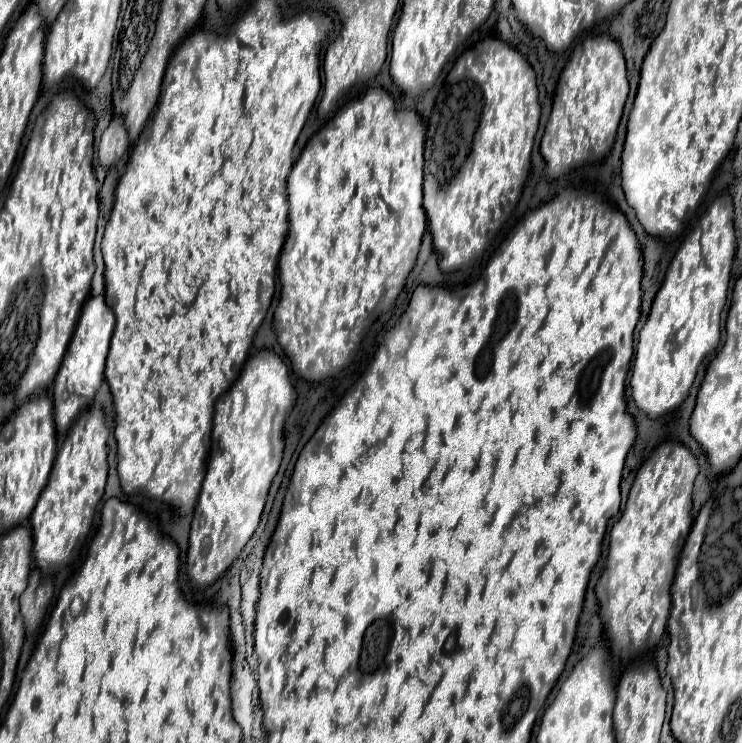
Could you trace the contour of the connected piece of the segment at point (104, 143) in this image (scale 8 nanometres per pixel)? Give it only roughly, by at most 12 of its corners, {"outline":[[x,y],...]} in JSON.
{"outline":[[113,118],[99,140],[101,166],[113,166],[129,150],[121,118]]}

